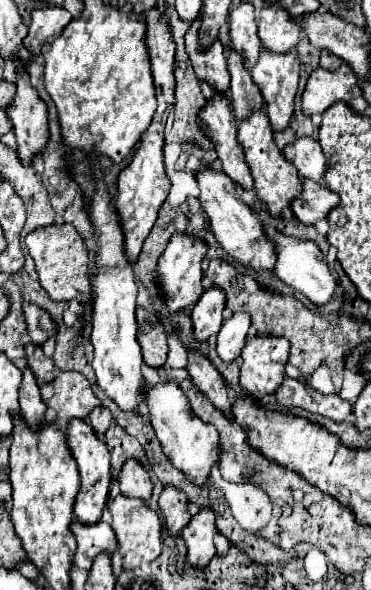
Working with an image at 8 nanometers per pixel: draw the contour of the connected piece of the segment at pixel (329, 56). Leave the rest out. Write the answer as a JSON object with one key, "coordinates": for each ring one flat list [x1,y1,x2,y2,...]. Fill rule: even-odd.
{"coordinates":[[321,49,321,61,319,61,319,67,323,69,337,69,343,61,339,57,335,57,331,51,327,49]]}

